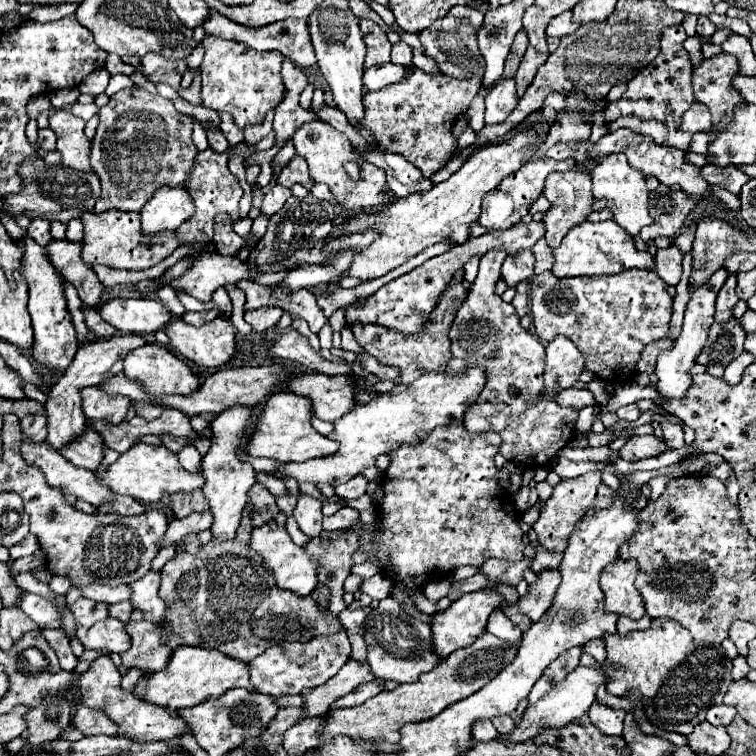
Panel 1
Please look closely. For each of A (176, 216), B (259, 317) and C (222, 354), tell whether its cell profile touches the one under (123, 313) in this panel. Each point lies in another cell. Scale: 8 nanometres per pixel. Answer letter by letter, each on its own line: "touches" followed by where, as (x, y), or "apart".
A: apart
B: apart
C: touches (167, 321)

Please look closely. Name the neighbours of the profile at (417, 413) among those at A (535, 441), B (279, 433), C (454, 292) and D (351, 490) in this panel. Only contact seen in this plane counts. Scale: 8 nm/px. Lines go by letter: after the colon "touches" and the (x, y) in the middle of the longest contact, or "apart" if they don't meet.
A: touches (481, 387)
B: touches (317, 457)
C: touches (421, 375)
D: touches (348, 480)

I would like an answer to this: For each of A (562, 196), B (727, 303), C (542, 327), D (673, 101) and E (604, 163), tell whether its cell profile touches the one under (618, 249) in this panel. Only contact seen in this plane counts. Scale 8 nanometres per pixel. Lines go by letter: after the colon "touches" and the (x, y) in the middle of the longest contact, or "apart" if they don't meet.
A: touches (566, 233)
B: apart
C: touches (600, 274)
D: apart
E: touches (622, 227)

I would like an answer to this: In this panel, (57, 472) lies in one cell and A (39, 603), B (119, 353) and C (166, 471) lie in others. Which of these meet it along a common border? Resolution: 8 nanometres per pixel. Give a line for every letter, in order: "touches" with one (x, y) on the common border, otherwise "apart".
A: apart
B: touches (51, 444)
C: touches (101, 483)

